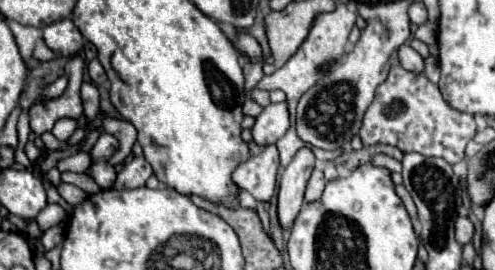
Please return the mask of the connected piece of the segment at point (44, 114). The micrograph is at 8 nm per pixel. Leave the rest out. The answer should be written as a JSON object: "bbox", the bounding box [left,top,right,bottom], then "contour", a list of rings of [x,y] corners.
{"bbox":[29,55,85,134],"contour":[[[78,55],[74,56],[74,65],[77,65],[77,75],[70,79],[69,86],[65,92],[57,98],[45,100],[45,102],[35,102],[29,108],[29,122],[31,130],[35,134],[49,132],[59,118],[79,118],[83,114],[81,106],[80,88],[83,84],[83,74],[85,61]]]}

